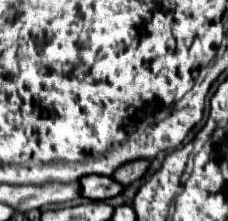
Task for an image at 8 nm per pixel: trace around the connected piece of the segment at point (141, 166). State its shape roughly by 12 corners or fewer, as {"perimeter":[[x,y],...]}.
{"perimeter":[[145,159],[125,163],[113,175],[121,185],[141,179],[151,165]]}

